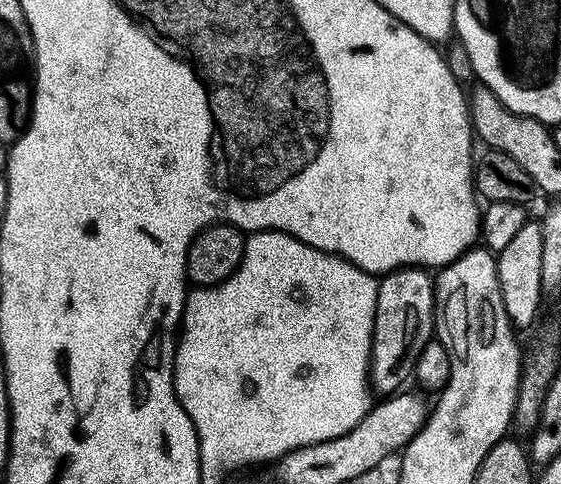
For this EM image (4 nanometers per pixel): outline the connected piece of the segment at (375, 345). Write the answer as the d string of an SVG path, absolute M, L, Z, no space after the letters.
M399 267L397 271L391 271L378 279L378 292L376 293L376 313L374 314L374 328L372 329L372 337L370 338L370 370L368 372L368 383L375 392L379 391L379 396L389 397L399 390L398 387L407 378L413 376L414 366L420 357L420 353L426 347L431 346L432 340L435 338L434 333L434 279L429 270L421 267Z

